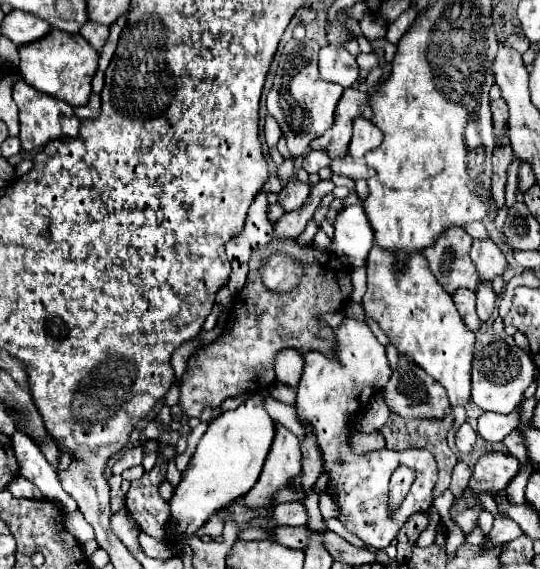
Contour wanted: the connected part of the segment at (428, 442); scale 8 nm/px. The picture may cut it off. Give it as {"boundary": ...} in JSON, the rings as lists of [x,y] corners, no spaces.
{"boundary":[[[389,415],[381,431],[387,439],[387,449],[393,451],[403,451],[411,447],[429,449],[439,463],[441,479],[447,477],[449,485],[451,471],[457,463],[457,457],[451,453],[445,441],[445,433],[451,429],[451,425],[453,417],[445,417],[445,421],[435,421],[435,419],[425,421],[425,419],[403,419],[399,415]]]}

